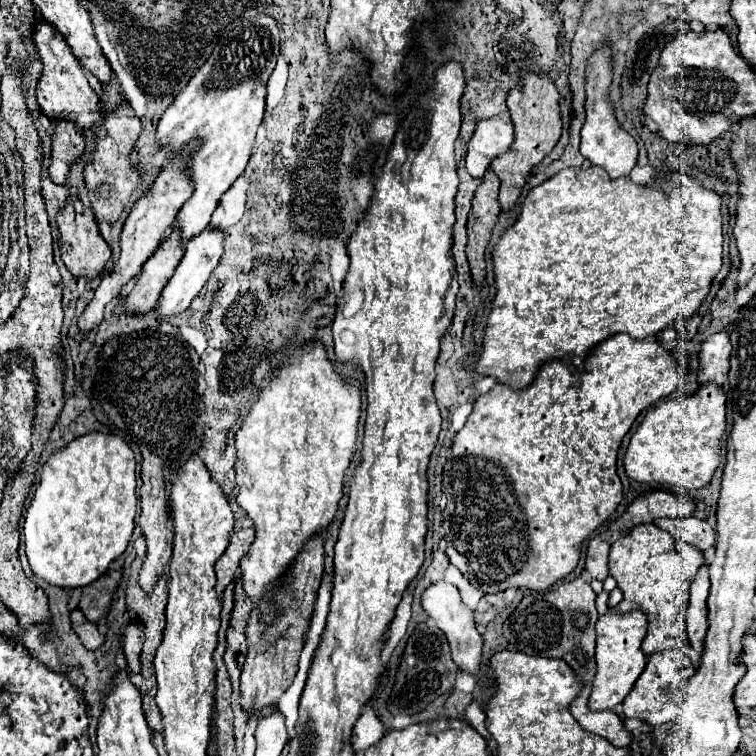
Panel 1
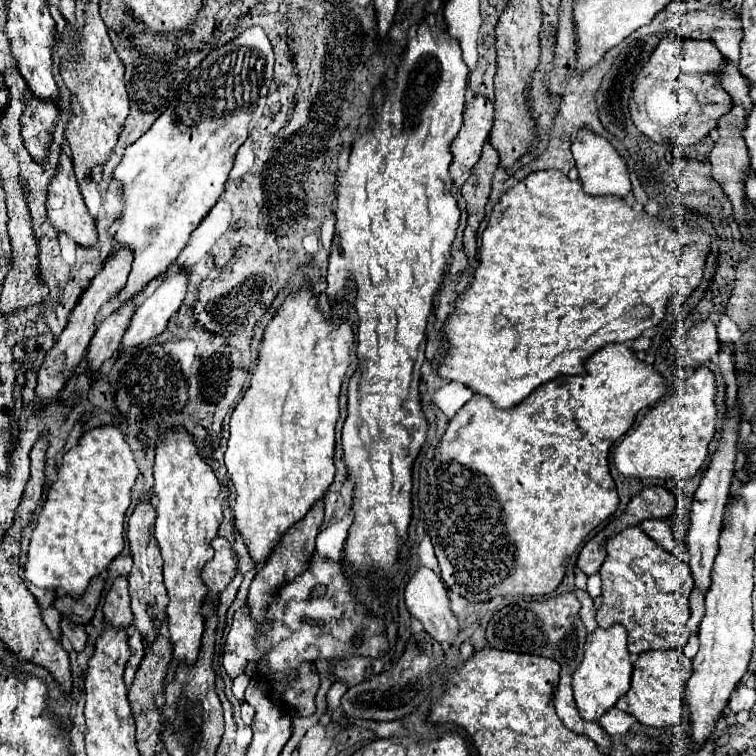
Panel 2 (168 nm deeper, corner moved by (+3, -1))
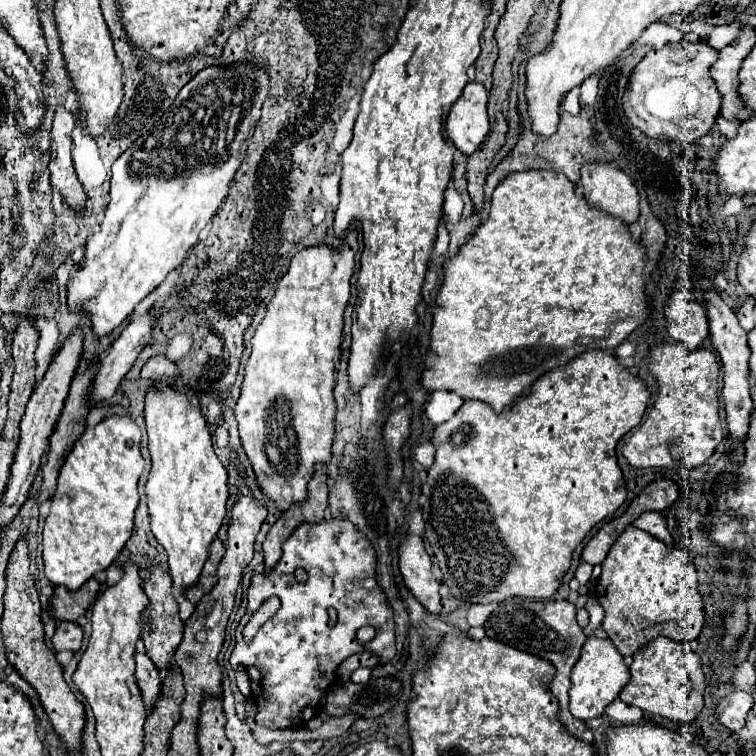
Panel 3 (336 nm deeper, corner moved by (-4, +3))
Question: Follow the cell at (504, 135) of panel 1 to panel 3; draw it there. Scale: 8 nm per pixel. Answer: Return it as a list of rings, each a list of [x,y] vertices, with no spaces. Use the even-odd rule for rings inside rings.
[[[466,83],[446,119],[446,135],[466,155],[474,153],[488,135],[488,91],[482,83]]]

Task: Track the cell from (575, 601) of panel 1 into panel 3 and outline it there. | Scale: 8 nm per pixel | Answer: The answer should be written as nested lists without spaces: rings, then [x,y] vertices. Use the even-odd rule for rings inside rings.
[[[514,597],[496,607],[496,611],[484,623],[484,629],[490,639],[496,639],[504,645],[510,645],[510,647],[526,651],[526,653],[534,653],[542,659],[548,659],[556,667],[556,675],[548,687],[560,705],[558,721],[564,725],[564,729],[570,735],[582,739],[586,725],[582,721],[574,719],[568,711],[570,671],[572,671],[572,665],[578,661],[582,645],[586,641],[582,627],[576,623],[576,607],[570,601],[528,601],[528,599]]]

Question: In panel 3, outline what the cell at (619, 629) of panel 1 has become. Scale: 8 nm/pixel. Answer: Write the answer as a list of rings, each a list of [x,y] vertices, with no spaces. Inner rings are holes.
[[[590,637],[586,639],[580,659],[578,663],[572,667],[572,685],[570,685],[570,713],[580,719],[592,719],[592,717],[600,717],[606,709],[606,705],[610,705],[618,693],[622,691],[622,687],[628,683],[630,679],[630,671],[628,665],[624,665],[622,655],[618,653],[618,649],[612,645],[610,639],[598,639],[598,637]]]

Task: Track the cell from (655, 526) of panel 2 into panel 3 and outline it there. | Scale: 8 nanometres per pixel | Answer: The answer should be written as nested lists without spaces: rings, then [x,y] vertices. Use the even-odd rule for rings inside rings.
[[[642,513],[632,525],[650,533],[650,535],[654,535],[656,539],[664,541],[666,545],[672,545],[672,537],[670,537],[670,533],[666,529],[666,521],[660,513]]]

